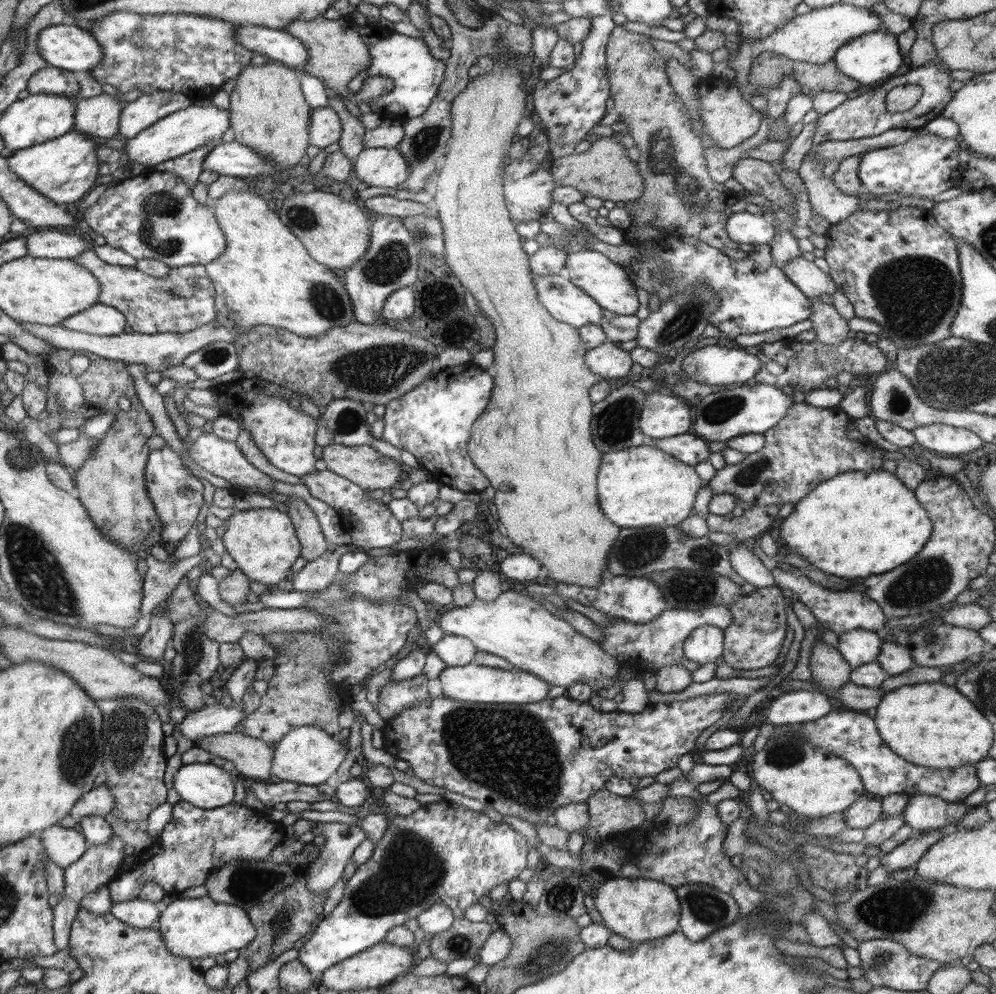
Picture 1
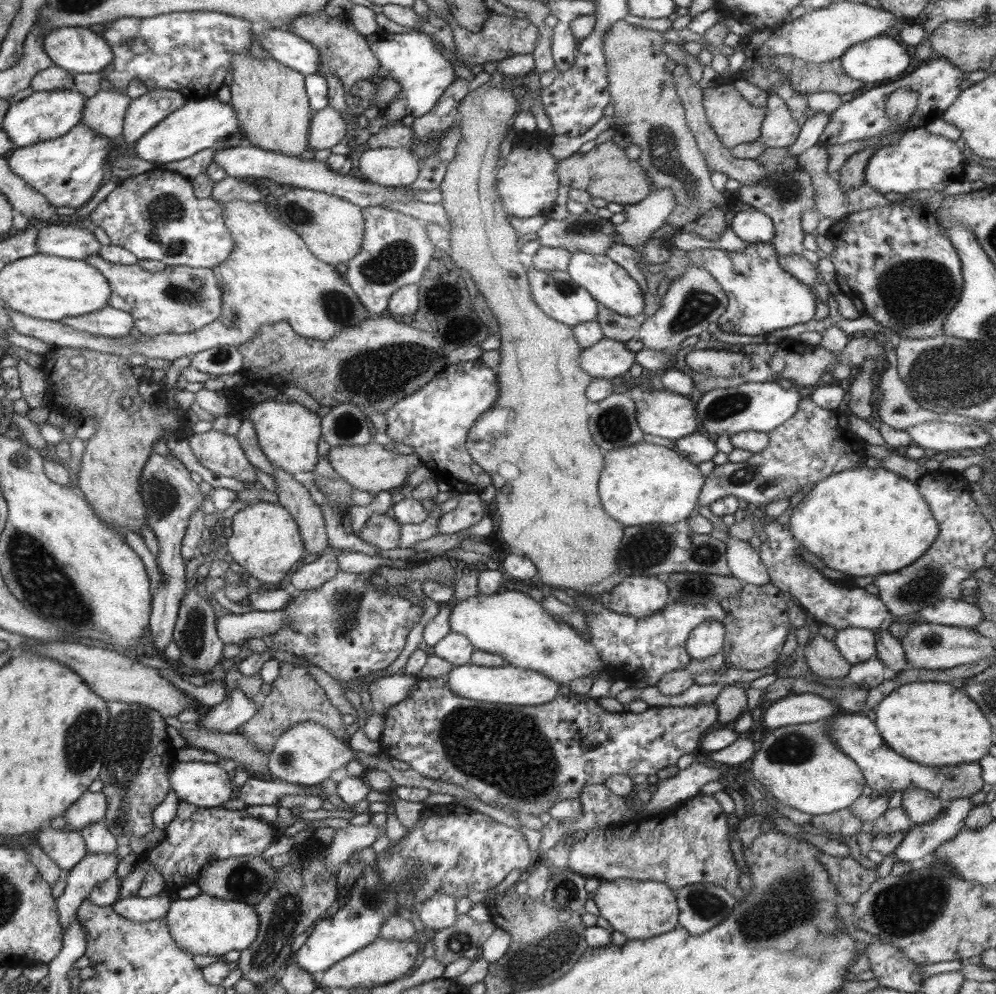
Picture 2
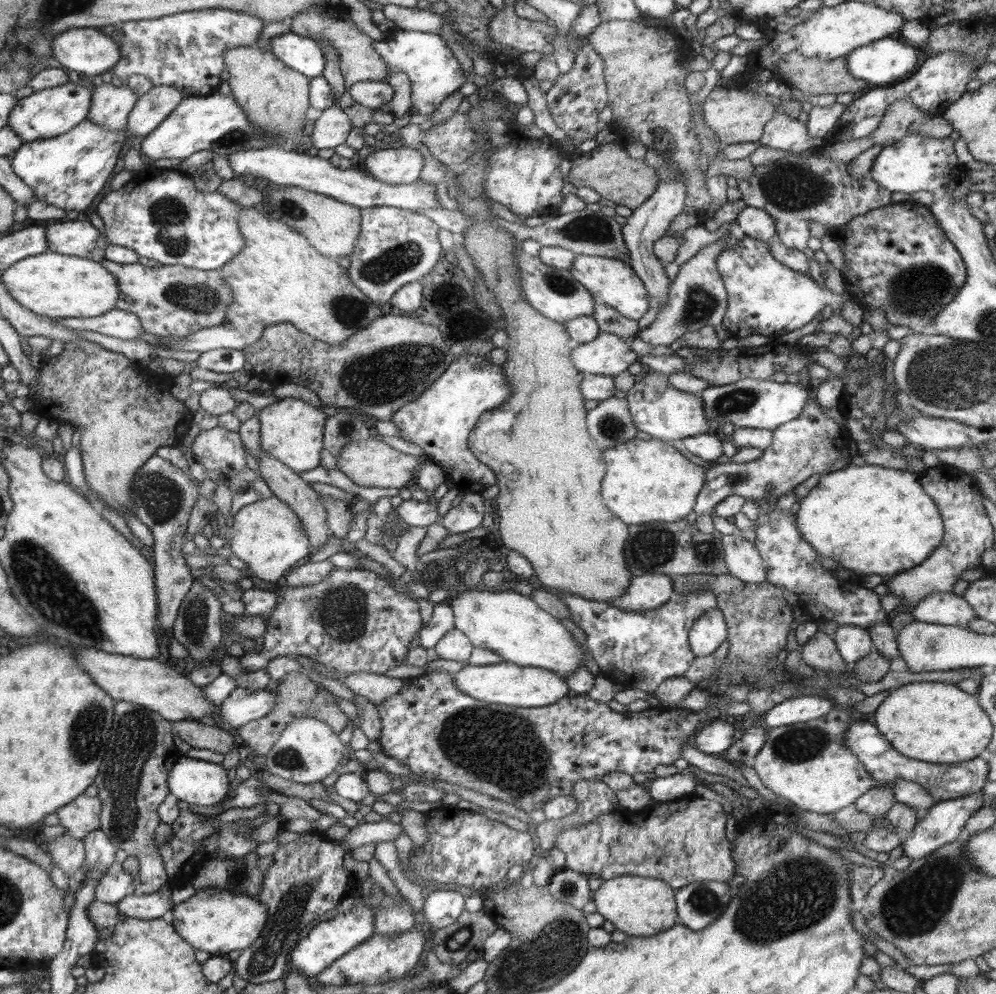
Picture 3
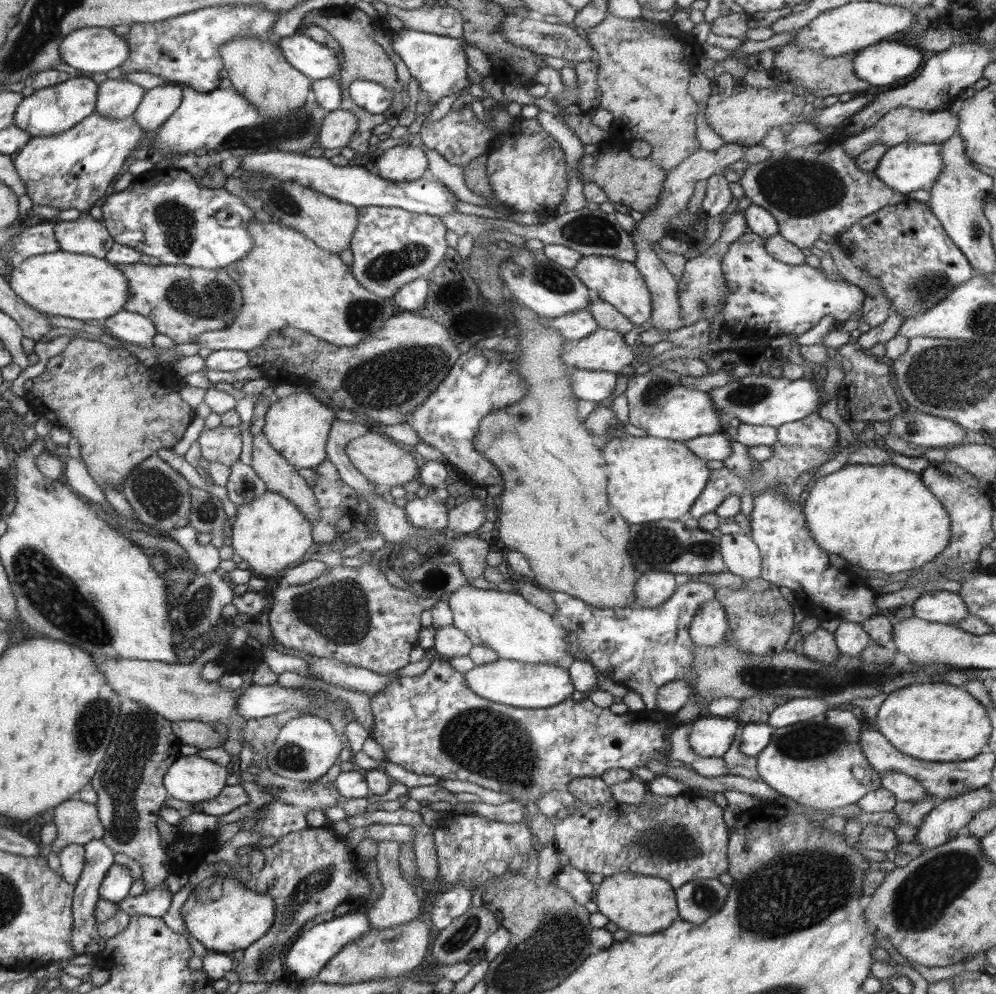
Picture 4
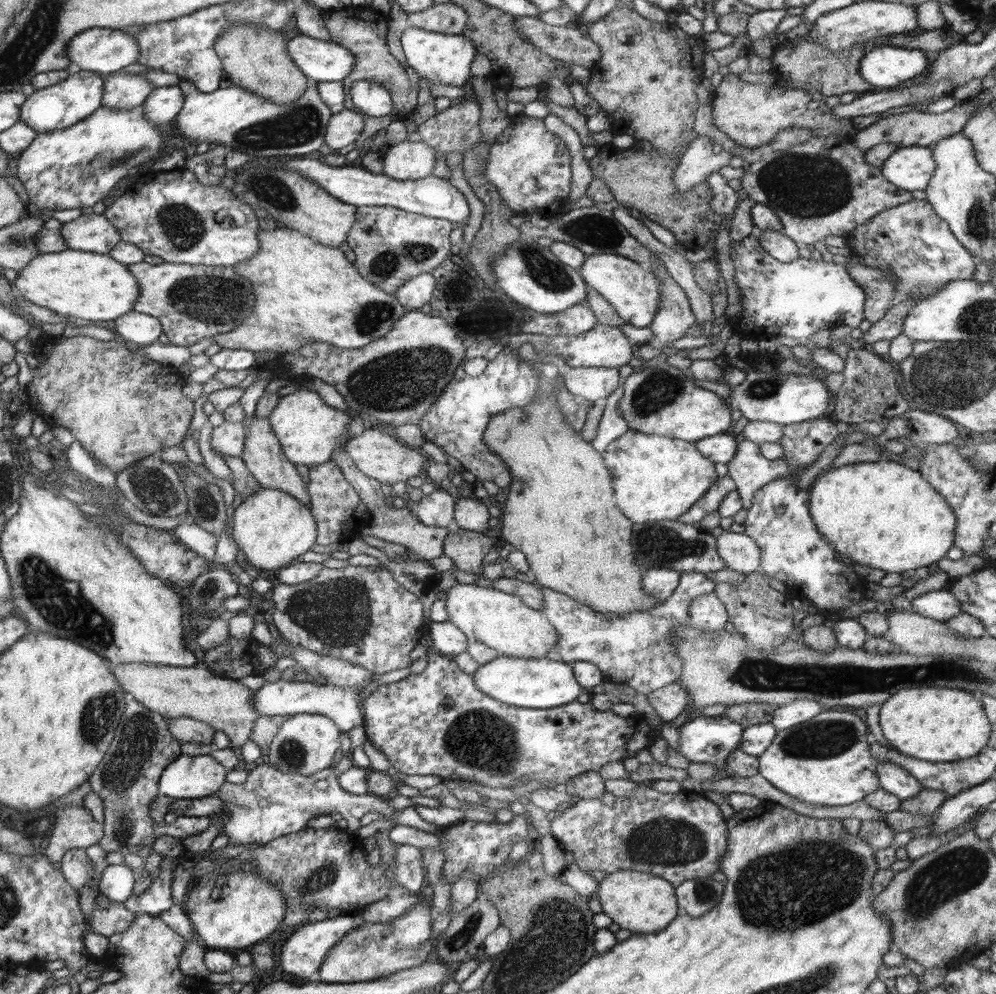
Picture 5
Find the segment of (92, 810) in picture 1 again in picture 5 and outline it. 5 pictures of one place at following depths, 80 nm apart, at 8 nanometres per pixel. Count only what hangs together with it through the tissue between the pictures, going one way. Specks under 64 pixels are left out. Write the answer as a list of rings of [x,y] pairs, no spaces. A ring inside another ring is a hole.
[[[84,806],[58,807],[56,821],[51,826],[50,841],[46,855],[54,862],[59,862],[72,848],[86,849],[100,843],[103,838],[103,826]]]

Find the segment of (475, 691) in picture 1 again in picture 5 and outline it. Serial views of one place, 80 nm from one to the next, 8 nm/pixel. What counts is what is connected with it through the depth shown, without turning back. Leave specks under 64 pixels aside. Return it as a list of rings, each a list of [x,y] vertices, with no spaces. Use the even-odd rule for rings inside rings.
[[[503,654],[492,662],[480,665],[473,675],[477,689],[506,705],[518,709],[550,709],[574,702],[586,693],[575,679],[572,665],[544,658],[512,658]]]

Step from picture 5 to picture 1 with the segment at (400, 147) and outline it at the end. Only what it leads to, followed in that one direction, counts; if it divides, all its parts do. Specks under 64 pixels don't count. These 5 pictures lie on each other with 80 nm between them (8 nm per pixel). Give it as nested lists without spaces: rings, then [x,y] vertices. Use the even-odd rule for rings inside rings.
[[[366,148],[352,163],[353,181],[361,186],[396,189],[409,178],[409,165],[397,148]]]

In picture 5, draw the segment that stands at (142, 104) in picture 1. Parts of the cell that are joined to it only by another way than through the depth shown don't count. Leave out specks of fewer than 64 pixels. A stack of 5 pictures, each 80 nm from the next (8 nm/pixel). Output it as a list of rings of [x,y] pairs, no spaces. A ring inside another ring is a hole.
[[[178,85],[154,87],[143,104],[143,113],[154,126],[174,120],[184,102],[184,93]]]

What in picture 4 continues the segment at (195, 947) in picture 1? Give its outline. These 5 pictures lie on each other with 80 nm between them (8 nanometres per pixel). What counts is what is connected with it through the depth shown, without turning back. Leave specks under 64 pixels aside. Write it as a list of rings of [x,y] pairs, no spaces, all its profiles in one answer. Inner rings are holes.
[[[218,874],[206,878],[190,893],[187,901],[182,905],[181,915],[189,935],[201,942],[208,952],[231,954],[235,950],[244,950],[256,940],[262,938],[274,920],[274,900],[270,896],[260,894],[245,885],[245,882],[230,876]]]

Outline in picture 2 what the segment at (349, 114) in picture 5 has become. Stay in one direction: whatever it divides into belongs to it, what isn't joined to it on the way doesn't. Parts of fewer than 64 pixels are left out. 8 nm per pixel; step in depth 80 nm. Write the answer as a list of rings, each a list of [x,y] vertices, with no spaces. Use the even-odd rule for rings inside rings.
[[[330,106],[315,111],[313,122],[310,125],[309,143],[315,150],[332,148],[338,142],[345,140],[347,131],[343,116]]]

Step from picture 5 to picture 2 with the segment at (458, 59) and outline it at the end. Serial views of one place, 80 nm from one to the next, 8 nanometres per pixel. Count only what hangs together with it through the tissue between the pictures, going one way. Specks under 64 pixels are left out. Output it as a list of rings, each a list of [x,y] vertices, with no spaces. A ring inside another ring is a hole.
[[[382,28],[374,36],[368,38],[373,53],[379,59],[381,66],[377,70],[375,80],[362,79],[351,86],[351,94],[362,99],[373,99],[376,93],[376,80],[392,78],[399,82],[399,94],[406,100],[406,115],[415,118],[424,117],[430,113],[437,102],[445,94],[445,90],[457,80],[451,61],[445,58],[441,47],[437,46],[434,35],[424,35],[421,31],[411,33],[390,33]]]

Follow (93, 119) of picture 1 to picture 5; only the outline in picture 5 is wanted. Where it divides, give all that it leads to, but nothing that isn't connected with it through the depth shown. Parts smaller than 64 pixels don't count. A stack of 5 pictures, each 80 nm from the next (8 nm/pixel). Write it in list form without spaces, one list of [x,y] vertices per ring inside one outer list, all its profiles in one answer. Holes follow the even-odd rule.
[[[118,71],[106,76],[102,106],[113,110],[134,110],[143,105],[154,87],[140,75],[144,74]]]

